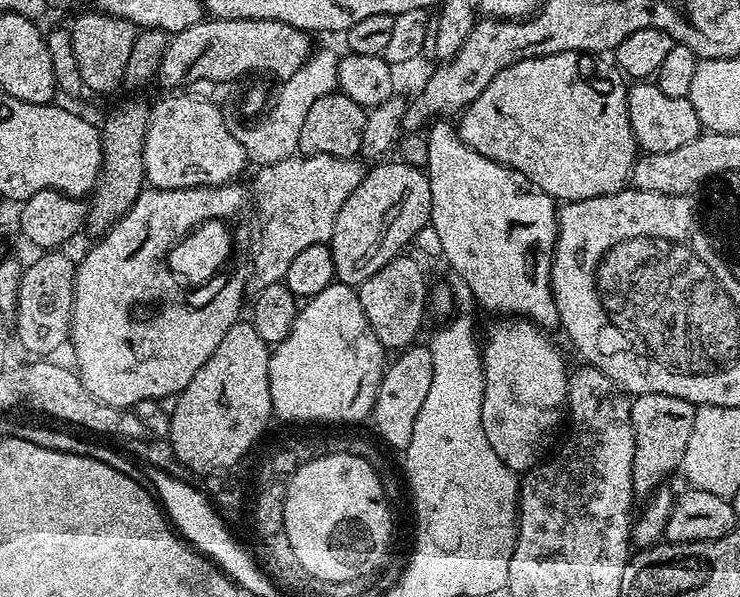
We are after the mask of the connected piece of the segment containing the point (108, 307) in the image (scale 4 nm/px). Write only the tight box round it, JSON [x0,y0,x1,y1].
[70,182,246,410]

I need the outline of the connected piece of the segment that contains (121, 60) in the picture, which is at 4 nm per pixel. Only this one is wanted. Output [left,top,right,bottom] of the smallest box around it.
[70,10,138,92]

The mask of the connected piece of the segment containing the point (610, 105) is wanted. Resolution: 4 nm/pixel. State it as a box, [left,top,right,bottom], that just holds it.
[458,52,638,202]

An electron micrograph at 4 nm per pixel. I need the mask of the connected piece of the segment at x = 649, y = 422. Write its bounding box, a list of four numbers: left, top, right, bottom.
[630,394,697,498]

